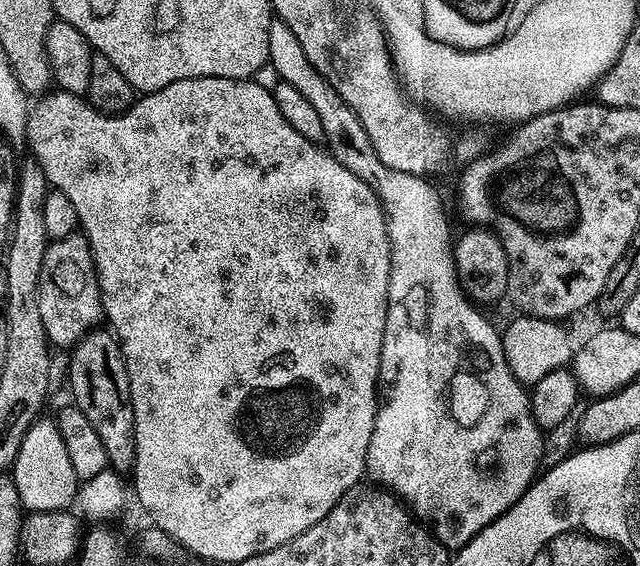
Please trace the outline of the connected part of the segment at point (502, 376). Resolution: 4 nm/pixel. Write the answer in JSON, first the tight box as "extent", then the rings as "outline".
{"extent":[267,18,544,550],"outline":[[[278,18],[272,19],[269,26],[269,54],[267,55],[269,68],[276,72],[279,80],[289,82],[291,86],[297,86],[305,98],[317,109],[317,115],[321,117],[323,127],[323,140],[325,147],[345,170],[352,171],[359,178],[365,181],[383,203],[383,212],[387,215],[387,229],[391,238],[391,270],[389,272],[389,302],[387,303],[387,313],[385,314],[385,338],[381,342],[381,366],[379,367],[379,409],[375,415],[375,425],[373,426],[373,438],[369,438],[369,450],[367,451],[366,475],[370,477],[376,485],[390,490],[426,527],[431,535],[436,536],[443,547],[448,550],[458,550],[464,548],[466,544],[474,538],[485,526],[489,526],[501,514],[508,512],[515,503],[518,502],[531,487],[540,471],[543,461],[544,433],[541,431],[539,423],[533,418],[531,413],[531,397],[528,389],[509,370],[509,362],[505,362],[505,350],[503,349],[503,337],[500,329],[494,328],[481,313],[480,309],[465,295],[459,287],[459,275],[455,273],[455,257],[453,255],[453,234],[447,230],[447,218],[443,214],[443,204],[439,201],[439,196],[435,193],[435,188],[424,177],[413,174],[401,174],[399,170],[389,170],[381,158],[377,158],[377,150],[373,150],[373,142],[369,142],[369,134],[361,126],[361,118],[353,114],[353,110],[329,86],[326,79],[305,58],[305,50],[301,50],[301,42],[297,42],[297,37],[285,22]]]}

